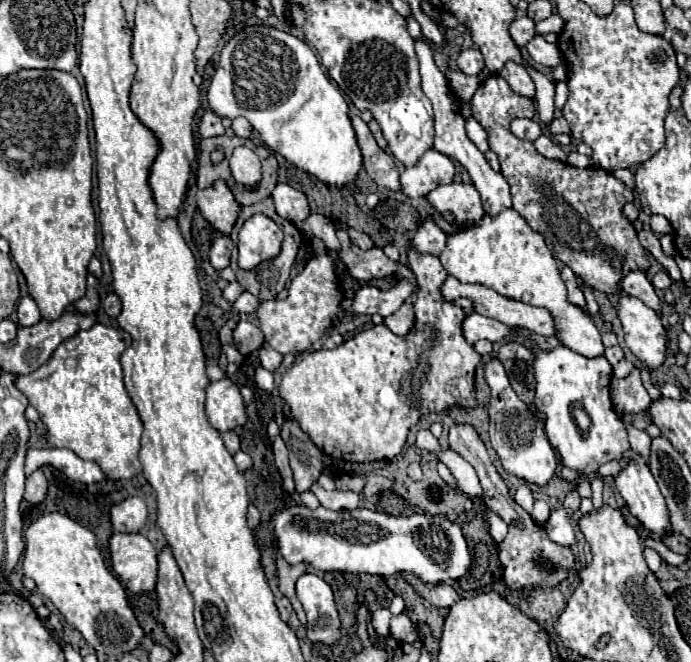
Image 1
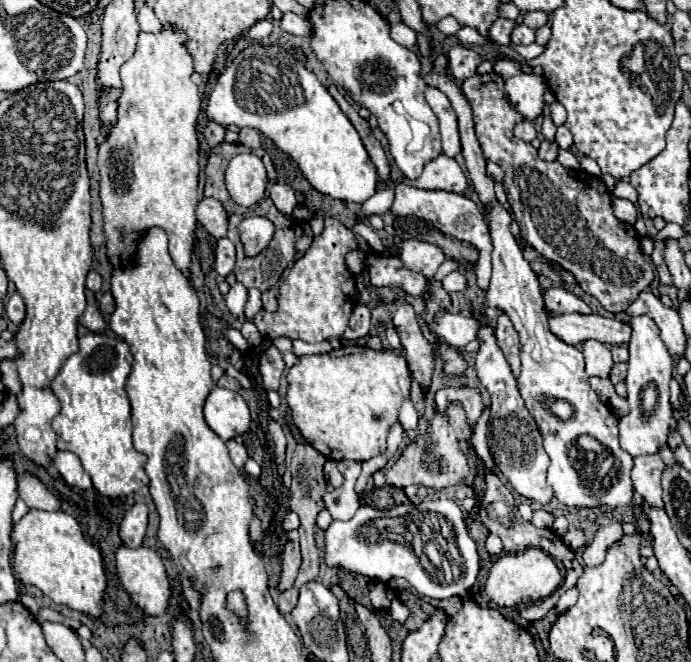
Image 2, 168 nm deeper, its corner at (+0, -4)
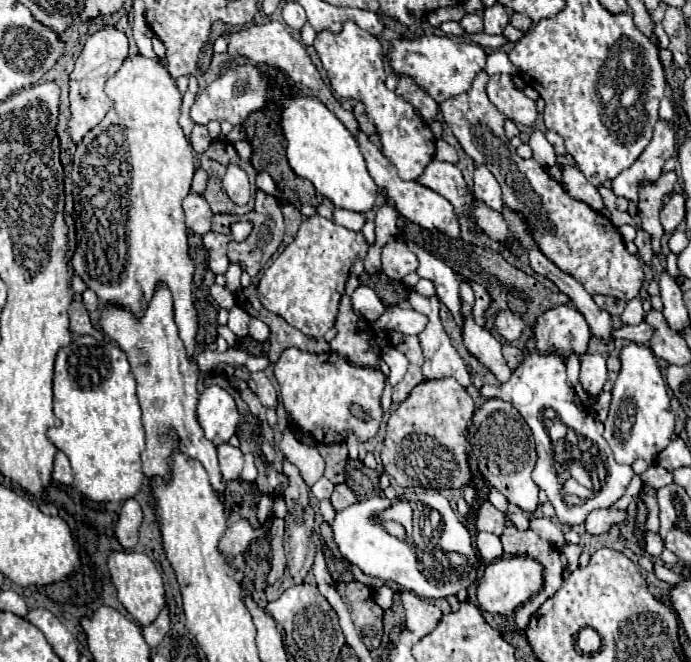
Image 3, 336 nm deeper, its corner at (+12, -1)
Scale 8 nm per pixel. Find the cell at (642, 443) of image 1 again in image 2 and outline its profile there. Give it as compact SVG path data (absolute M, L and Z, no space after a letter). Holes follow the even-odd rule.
M660 455L656 457L636 457L634 459L634 469L632 469L632 483L634 491L650 505L656 509L662 509L662 487L660 487L660 477L664 471L664 463Z

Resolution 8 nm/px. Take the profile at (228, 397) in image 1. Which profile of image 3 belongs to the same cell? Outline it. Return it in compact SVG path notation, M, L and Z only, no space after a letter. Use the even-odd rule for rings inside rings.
M208 386L198 398L198 422L210 442L224 444L236 432L238 408L234 398L220 386Z

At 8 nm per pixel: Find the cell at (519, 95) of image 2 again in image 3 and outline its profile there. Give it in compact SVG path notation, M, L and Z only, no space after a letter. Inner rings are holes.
M494 74L488 82L490 102L512 122L534 126L536 122L536 104L520 88L516 88L510 74Z

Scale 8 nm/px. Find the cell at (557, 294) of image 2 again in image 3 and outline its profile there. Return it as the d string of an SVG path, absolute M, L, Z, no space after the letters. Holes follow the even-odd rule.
M572 304L546 310L537 319L534 331L540 350L556 350L562 356L568 356L568 352L584 354L590 340L586 320Z

